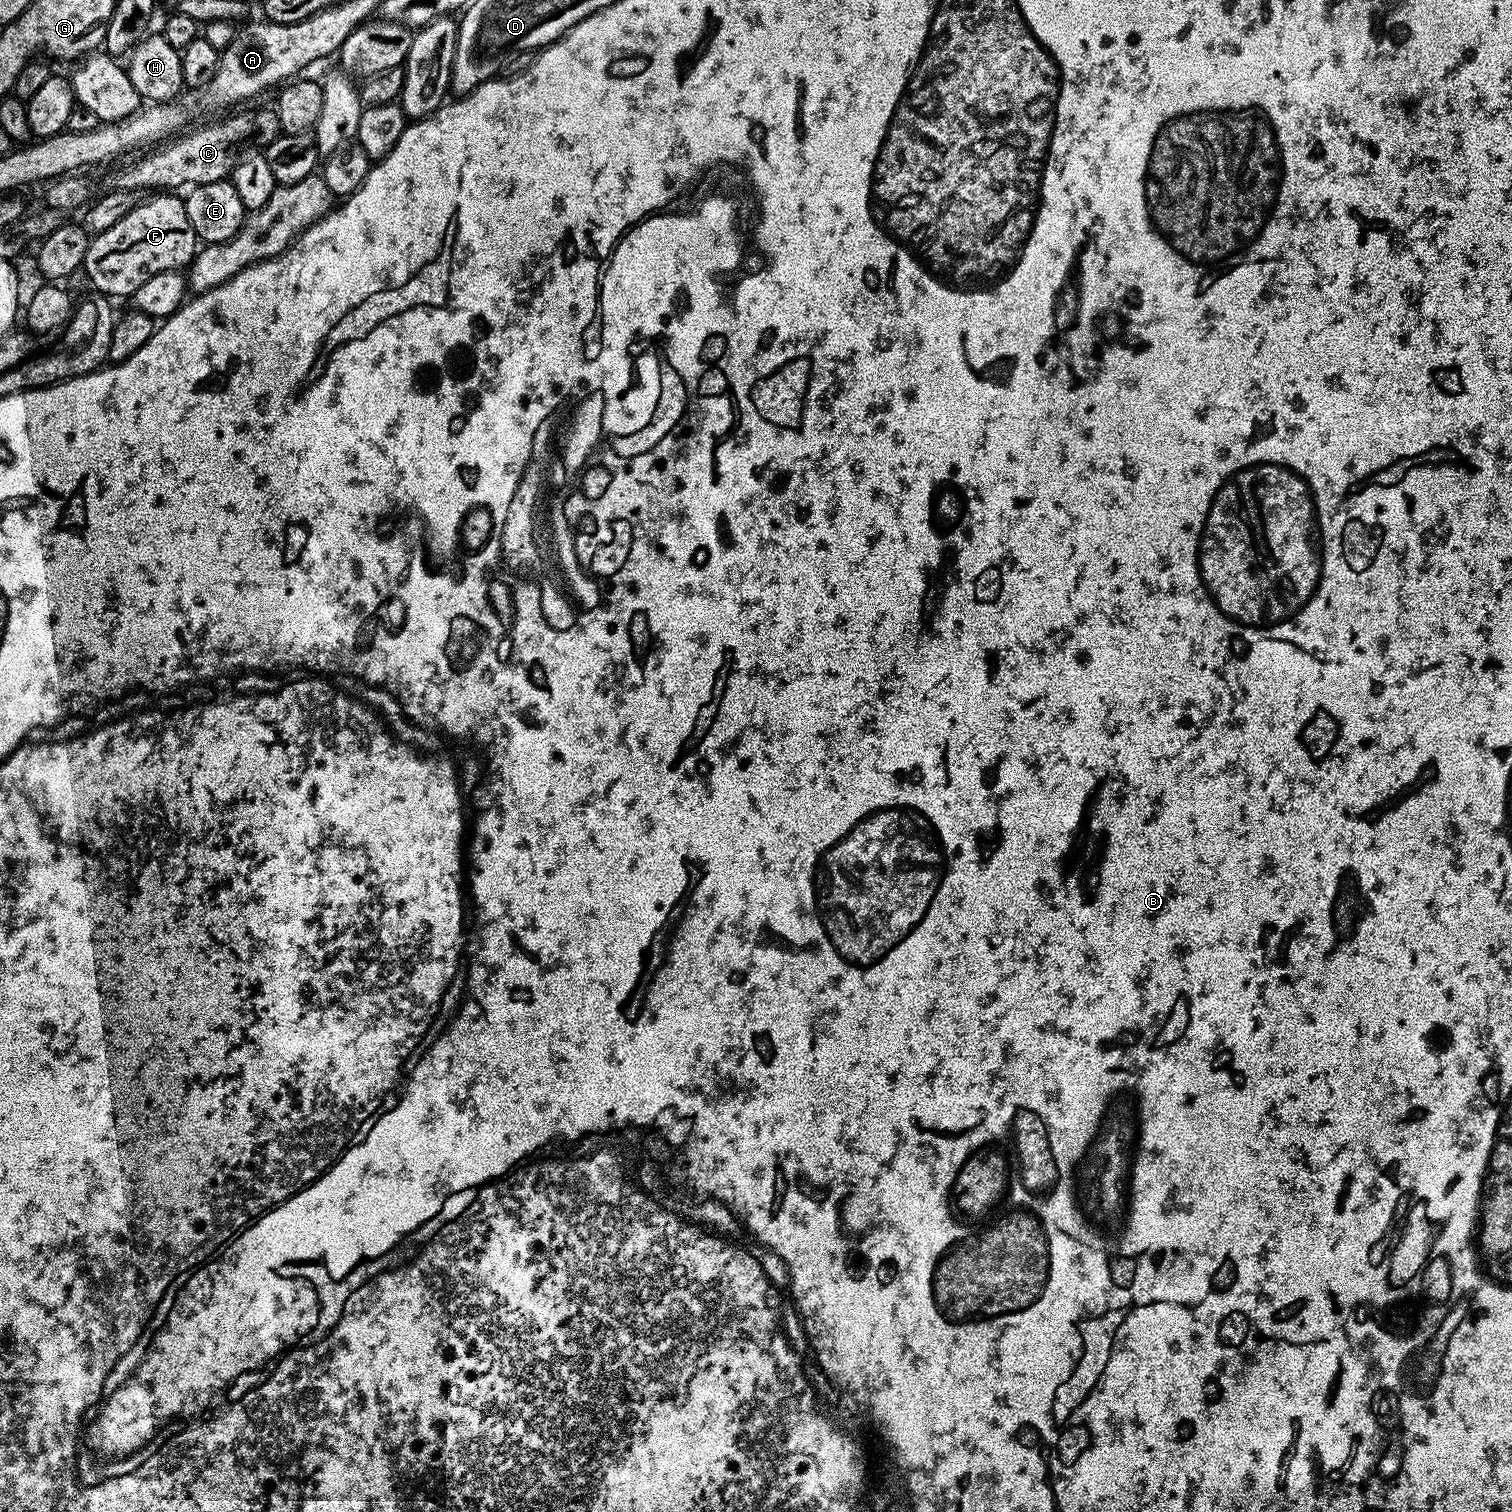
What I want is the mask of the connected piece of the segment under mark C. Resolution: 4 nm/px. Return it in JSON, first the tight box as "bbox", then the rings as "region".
{"bbox":[115,108,282,190],"region":[[[264,108],[254,114],[236,114],[205,128],[196,129],[190,136],[179,135],[169,142],[163,143],[149,156],[144,156],[133,168],[128,168],[117,178],[115,187],[120,190],[181,190],[189,186],[218,182],[227,179],[239,160],[242,140],[253,135],[267,146],[282,134],[281,123],[275,109]]]}

